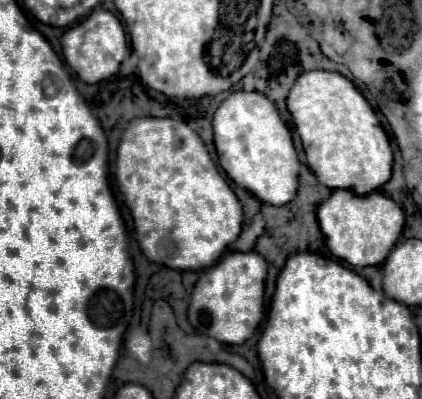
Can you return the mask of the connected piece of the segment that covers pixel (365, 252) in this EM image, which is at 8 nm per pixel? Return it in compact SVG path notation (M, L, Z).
M335 189L331 197L319 205L317 219L329 251L335 257L357 267L381 265L387 259L391 247L397 243L405 223L403 211L387 195L373 191L361 197L347 189Z

